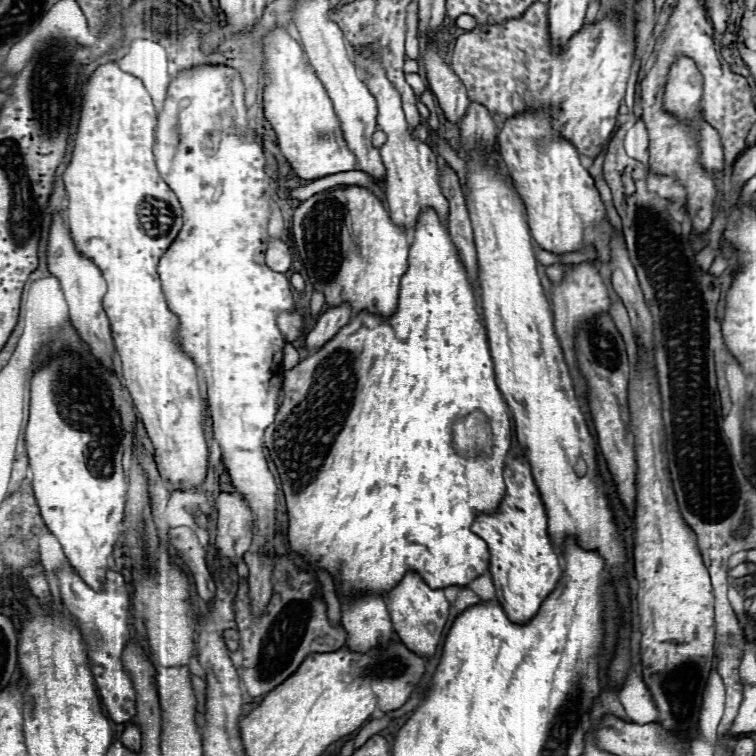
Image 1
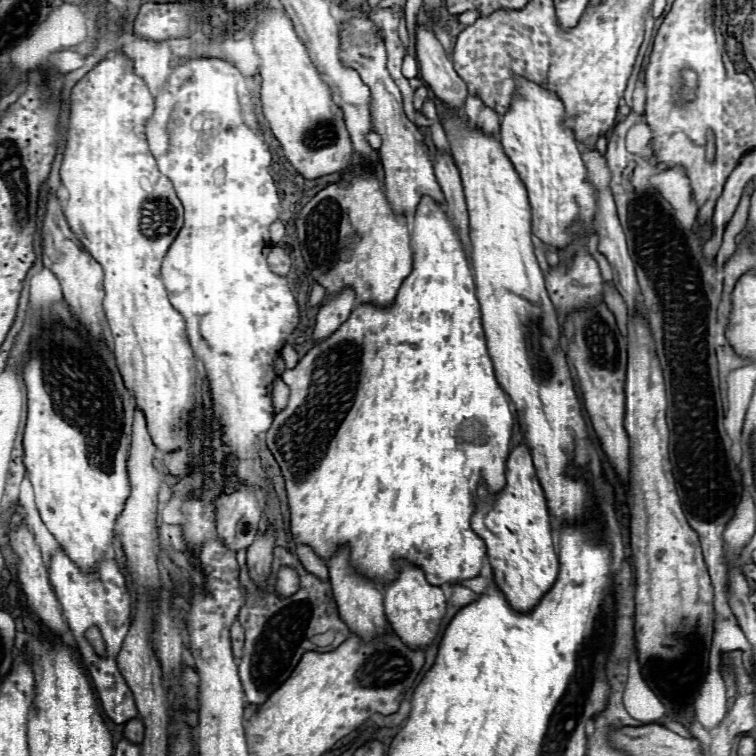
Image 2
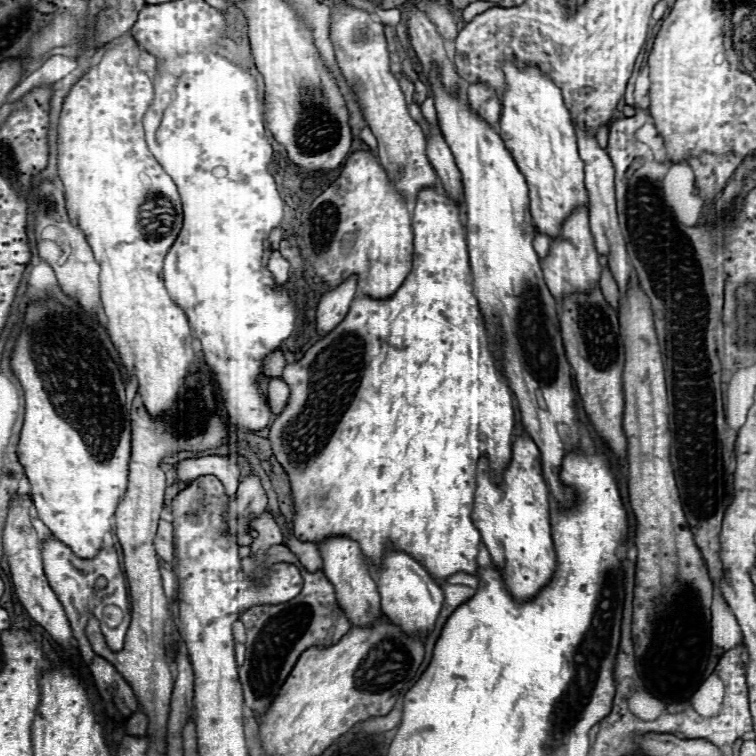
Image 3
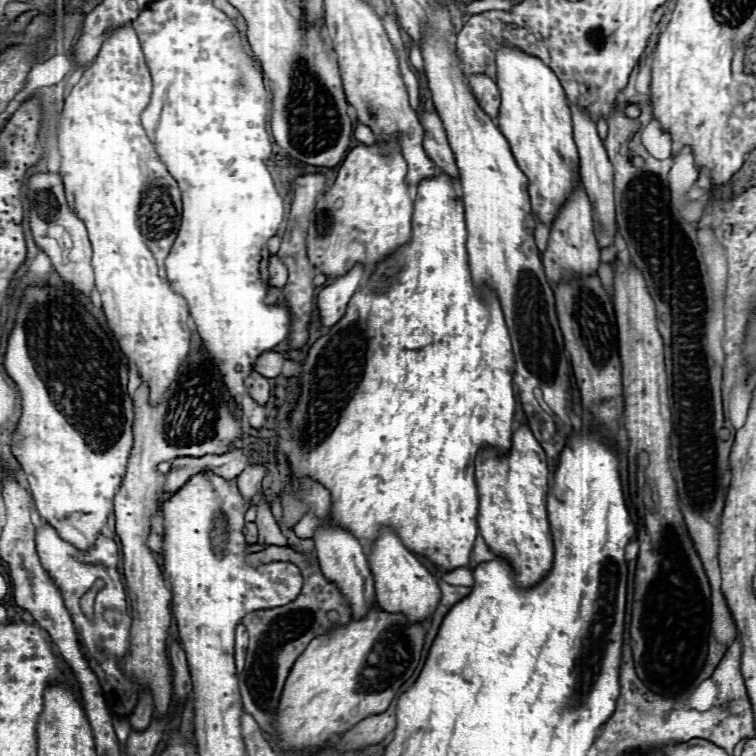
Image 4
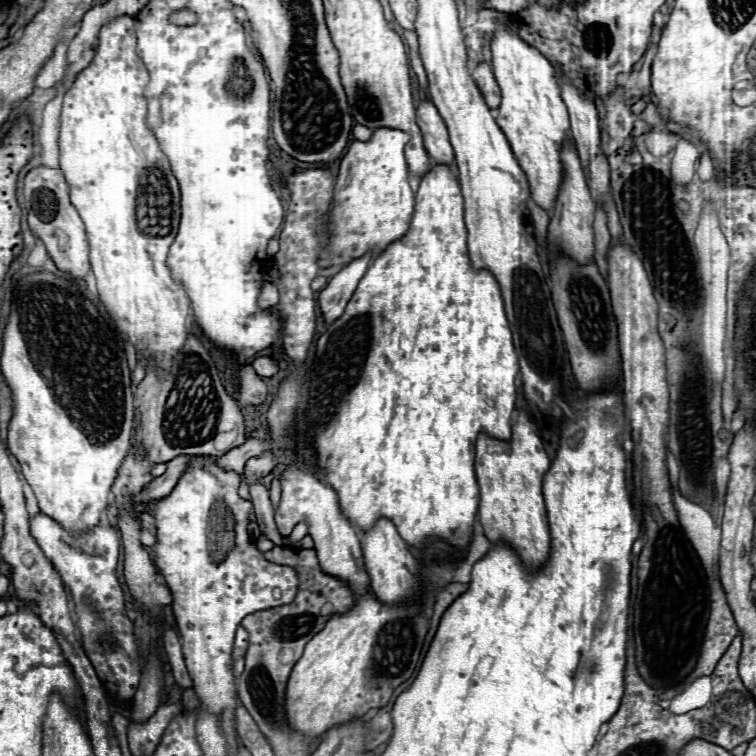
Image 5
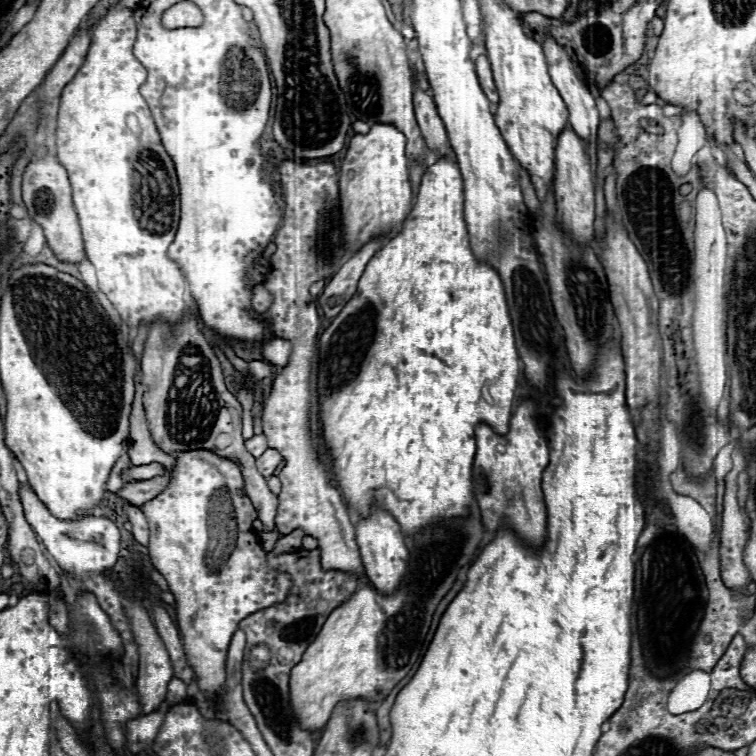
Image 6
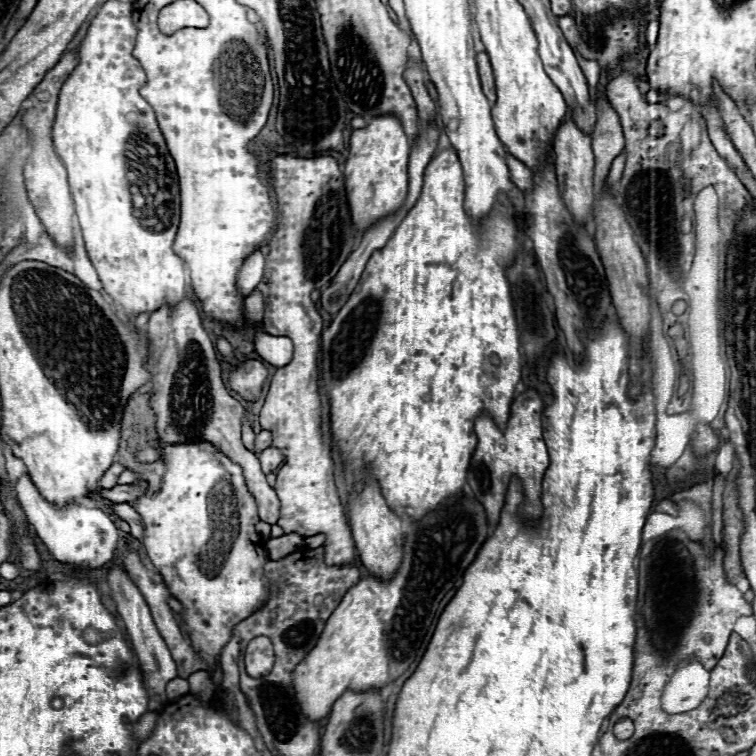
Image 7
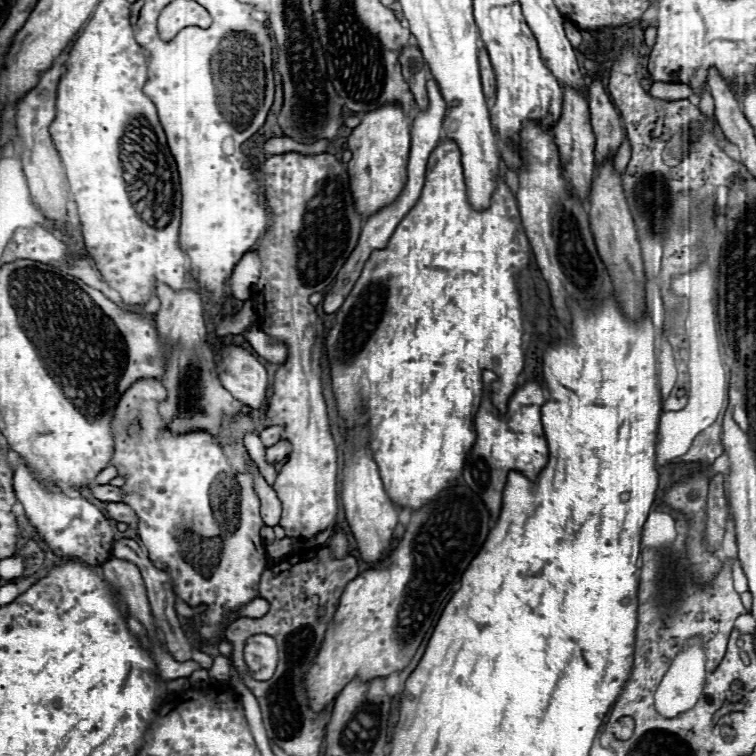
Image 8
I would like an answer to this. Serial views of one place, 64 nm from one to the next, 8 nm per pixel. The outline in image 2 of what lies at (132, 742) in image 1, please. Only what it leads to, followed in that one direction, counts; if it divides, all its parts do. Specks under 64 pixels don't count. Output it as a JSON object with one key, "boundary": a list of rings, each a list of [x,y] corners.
{"boundary":[[[132,718],[132,720],[126,722],[124,738],[128,738],[134,744],[140,744],[142,742],[142,738],[144,738],[144,724],[142,724],[140,718]]]}

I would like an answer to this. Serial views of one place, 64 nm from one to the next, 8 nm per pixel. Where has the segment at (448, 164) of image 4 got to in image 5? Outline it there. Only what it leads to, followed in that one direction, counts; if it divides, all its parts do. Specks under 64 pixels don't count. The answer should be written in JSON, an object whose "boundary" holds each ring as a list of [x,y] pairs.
{"boundary":[[[420,100],[418,108],[416,108],[416,118],[418,118],[418,126],[424,134],[424,146],[428,150],[428,154],[438,162],[438,164],[448,164],[454,168],[454,150],[452,144],[448,142],[448,132],[446,126],[438,114],[438,110],[434,108],[434,104],[430,100]]]}

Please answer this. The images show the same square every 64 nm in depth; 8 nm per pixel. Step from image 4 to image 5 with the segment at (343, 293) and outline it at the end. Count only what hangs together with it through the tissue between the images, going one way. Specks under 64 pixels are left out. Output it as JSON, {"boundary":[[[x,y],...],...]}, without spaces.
{"boundary":[[[366,252],[366,256],[362,256],[358,260],[352,260],[320,292],[318,304],[320,304],[322,316],[328,324],[332,324],[334,320],[338,320],[338,316],[342,316],[342,312],[344,312],[348,300],[352,298],[360,278],[366,274],[366,268],[368,268],[370,260],[372,260],[372,252]]]}

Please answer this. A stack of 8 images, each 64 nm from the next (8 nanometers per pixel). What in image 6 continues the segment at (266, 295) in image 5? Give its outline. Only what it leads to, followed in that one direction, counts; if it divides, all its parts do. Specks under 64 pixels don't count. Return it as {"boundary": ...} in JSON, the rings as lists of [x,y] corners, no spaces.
{"boundary":[[[262,284],[254,286],[254,296],[252,296],[252,308],[256,314],[264,314],[272,304],[272,296],[268,290],[264,290]]]}

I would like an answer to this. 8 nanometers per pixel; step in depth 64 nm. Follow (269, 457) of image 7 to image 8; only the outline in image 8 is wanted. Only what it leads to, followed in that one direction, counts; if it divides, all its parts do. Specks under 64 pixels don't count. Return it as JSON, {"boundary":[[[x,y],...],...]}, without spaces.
{"boundary":[[[280,440],[280,442],[276,442],[274,446],[266,448],[266,458],[268,458],[268,462],[272,462],[272,464],[284,460],[288,454],[290,454],[290,442],[288,442],[288,440]]]}

